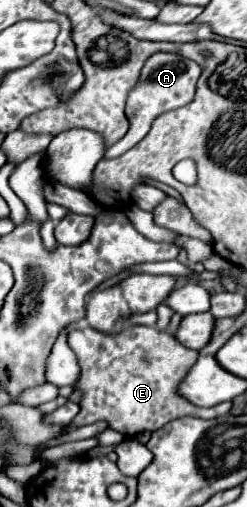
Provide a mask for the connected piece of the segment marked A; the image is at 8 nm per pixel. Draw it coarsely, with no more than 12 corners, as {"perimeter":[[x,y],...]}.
{"perimeter":[[153,53],[127,97],[129,131],[105,151],[121,157],[153,119],[195,97],[201,67]]}

